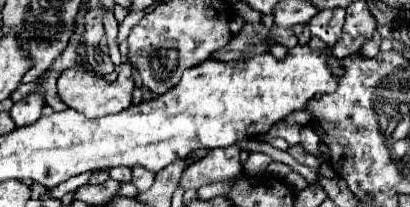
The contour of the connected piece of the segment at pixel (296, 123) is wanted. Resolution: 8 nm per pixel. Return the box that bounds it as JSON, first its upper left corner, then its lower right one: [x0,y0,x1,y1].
[269,110,311,146]

